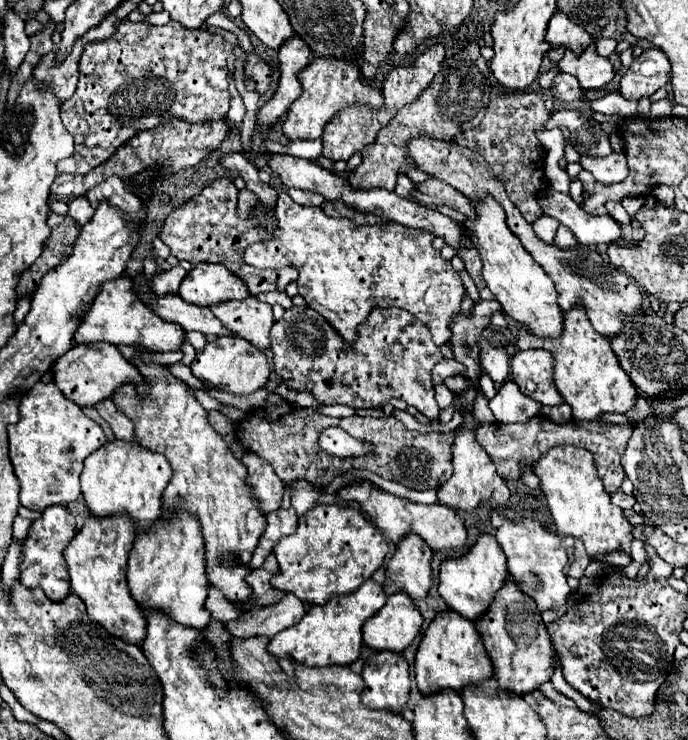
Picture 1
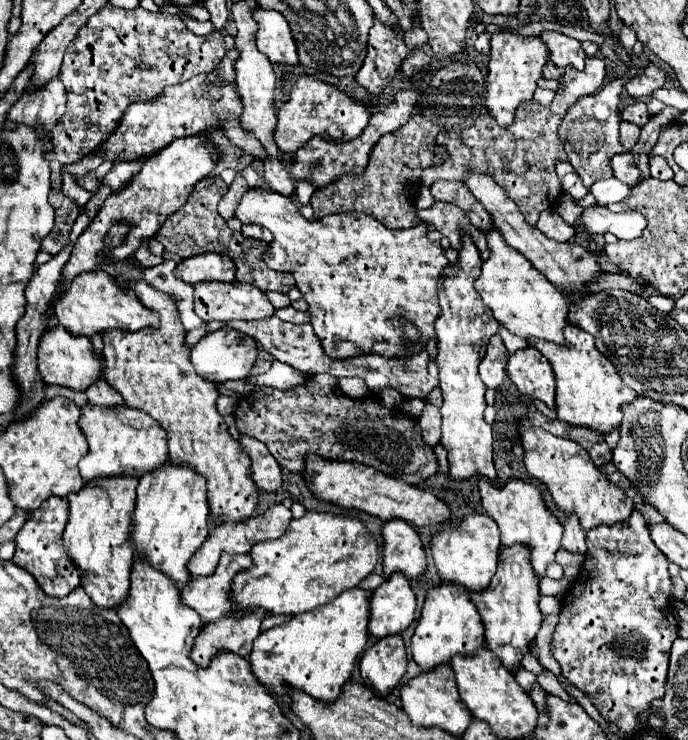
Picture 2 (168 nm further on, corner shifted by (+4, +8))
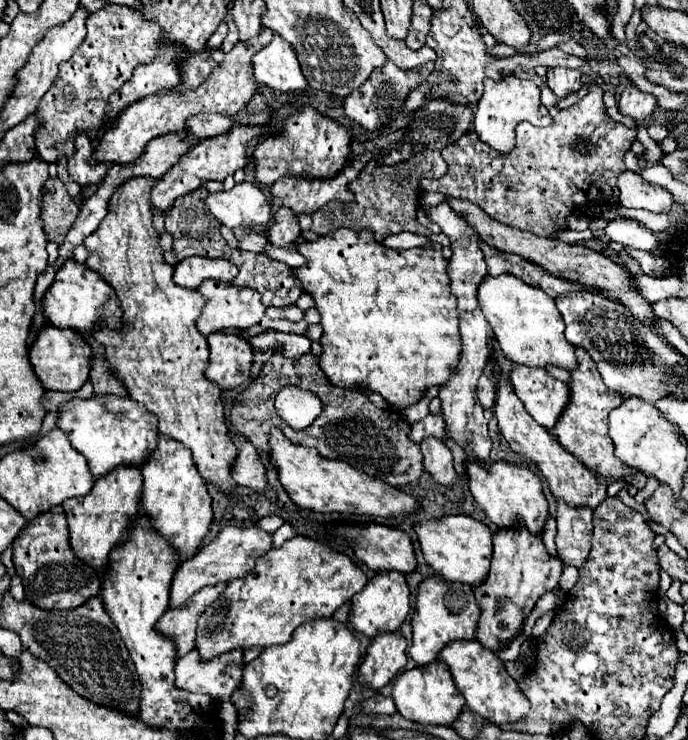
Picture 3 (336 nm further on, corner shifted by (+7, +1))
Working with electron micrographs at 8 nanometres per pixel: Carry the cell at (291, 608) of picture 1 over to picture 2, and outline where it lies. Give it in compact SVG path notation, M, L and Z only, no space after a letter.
M247 612L247 616L243 616L241 620L231 620L231 616L223 616L217 622L207 624L195 638L189 658L199 668L207 668L211 664L211 658L219 656L221 652L233 652L247 658L253 640L259 636L259 624L263 620L265 616L255 616L255 612Z

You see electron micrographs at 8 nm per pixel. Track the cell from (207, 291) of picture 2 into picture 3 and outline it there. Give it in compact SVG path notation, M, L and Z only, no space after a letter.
M206 279L204 283L200 283L198 293L208 301L196 323L198 331L202 335L210 335L220 329L248 329L248 327L260 323L260 319L264 317L264 311L266 311L266 307L260 303L260 295L248 287L236 287L232 283L220 283L220 281Z

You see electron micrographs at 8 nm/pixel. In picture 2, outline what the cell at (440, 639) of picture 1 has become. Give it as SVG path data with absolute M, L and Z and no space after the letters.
M439 584L425 596L425 604L411 638L413 658L423 672L449 662L453 654L473 654L483 646L483 622L469 598L469 590L459 584Z

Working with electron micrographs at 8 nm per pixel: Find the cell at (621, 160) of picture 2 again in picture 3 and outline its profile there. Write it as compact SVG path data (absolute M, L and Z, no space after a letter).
M624 171L618 179L620 189L620 205L634 207L634 209L646 209L652 213L668 213L672 209L672 195L654 183L648 183L642 179L636 171Z

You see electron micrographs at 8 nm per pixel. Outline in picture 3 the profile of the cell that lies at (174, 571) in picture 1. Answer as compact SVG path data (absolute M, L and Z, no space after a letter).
M160 437L156 451L142 465L142 477L144 487L140 507L142 513L150 519L150 527L170 541L170 545L176 549L178 561L194 557L202 545L204 535L210 529L212 499L208 495L204 479L200 479L194 467L192 453L184 445L174 443L168 437Z

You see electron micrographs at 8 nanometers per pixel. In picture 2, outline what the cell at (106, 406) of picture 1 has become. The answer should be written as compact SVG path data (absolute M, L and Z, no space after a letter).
M97 380L91 384L91 388L85 390L89 402L93 404L99 404L99 406L119 406L123 404L123 396L113 390L105 380Z

